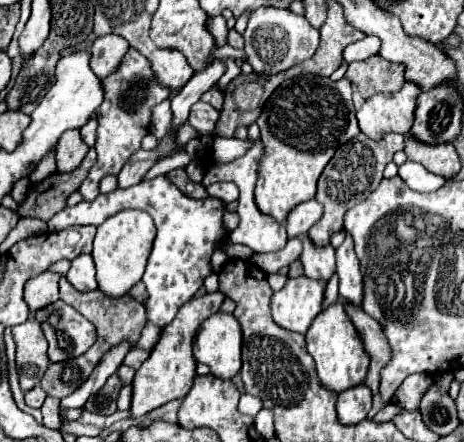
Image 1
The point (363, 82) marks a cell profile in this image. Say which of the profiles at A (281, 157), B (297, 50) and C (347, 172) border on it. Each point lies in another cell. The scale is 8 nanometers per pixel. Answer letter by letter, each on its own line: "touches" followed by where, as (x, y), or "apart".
A: touches (349, 81)
B: apart
C: apart

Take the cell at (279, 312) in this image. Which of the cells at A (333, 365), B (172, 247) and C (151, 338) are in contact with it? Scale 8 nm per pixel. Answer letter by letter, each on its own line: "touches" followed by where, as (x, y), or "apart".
A: touches (312, 321)
B: apart
C: apart

